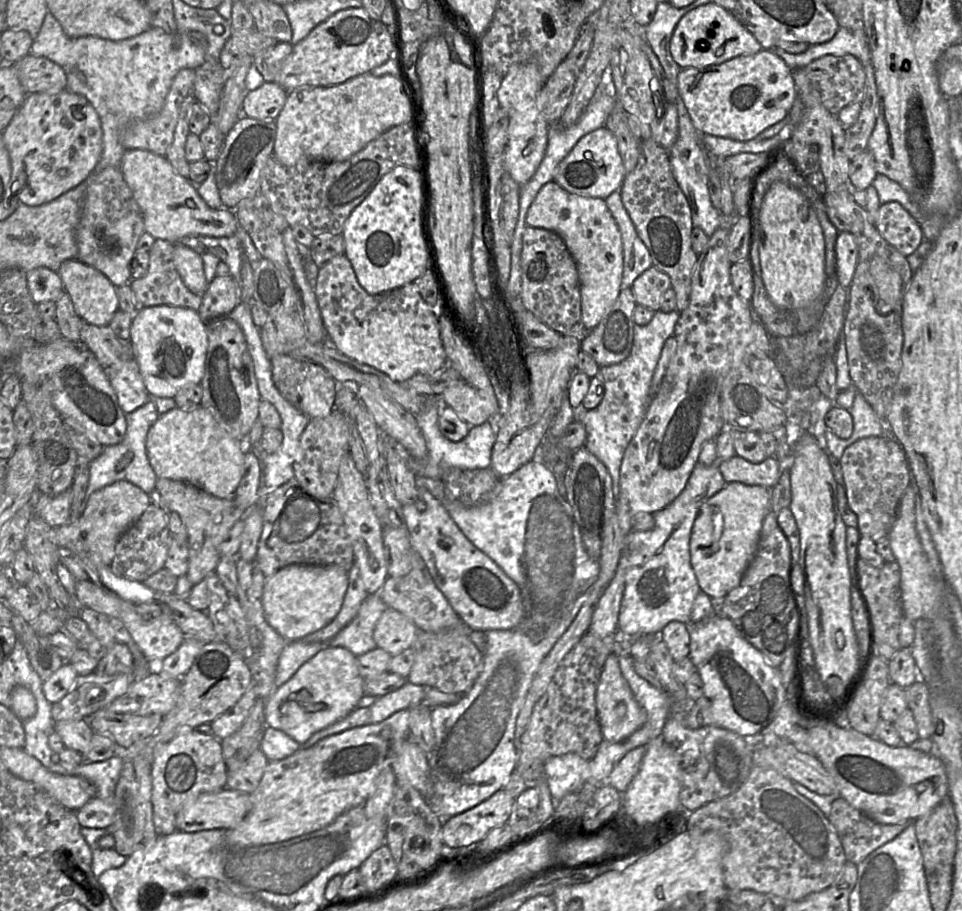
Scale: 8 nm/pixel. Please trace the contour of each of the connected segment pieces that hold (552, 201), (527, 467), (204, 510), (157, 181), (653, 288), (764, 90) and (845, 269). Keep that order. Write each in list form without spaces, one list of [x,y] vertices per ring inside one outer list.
[[[552,180],[536,195],[526,225],[553,231],[563,239],[577,266],[582,322],[594,329],[616,302],[623,277],[622,237],[605,199],[570,193]]]
[[[532,459],[511,475],[501,477],[494,496],[489,501],[472,507],[449,500],[440,478],[417,476],[415,483],[438,499],[468,540],[516,583],[523,606],[523,617],[516,627],[485,631],[483,667],[471,689],[454,704],[431,707],[435,744],[428,754],[433,783],[433,794],[428,804],[444,820],[473,808],[504,788],[516,769],[518,750],[514,743],[514,734],[517,717],[542,661],[569,628],[588,598],[590,587],[598,579],[599,560],[594,560],[587,554],[570,504],[560,493],[550,467],[539,459]]]
[[[158,478],[156,489],[169,508],[180,516],[186,527],[189,567],[185,577],[192,587],[214,572],[220,560],[219,545],[235,523],[242,519],[246,509],[240,509],[233,499],[213,496],[183,481]]]
[[[143,149],[126,150],[121,160],[121,171],[142,213],[144,230],[155,240],[180,243],[184,237],[231,237],[238,227],[234,210],[222,207],[211,209],[197,192],[197,186],[179,175],[170,162]]]
[[[654,266],[644,271],[632,285],[636,303],[655,312],[660,310],[662,297],[670,288],[670,277]]]
[[[771,49],[703,68],[682,68],[677,86],[698,132],[738,141],[751,140],[784,119],[797,98],[792,69]]]
[[[839,232],[836,244],[836,274],[839,285],[849,288],[858,263],[858,246],[855,237],[848,232]]]

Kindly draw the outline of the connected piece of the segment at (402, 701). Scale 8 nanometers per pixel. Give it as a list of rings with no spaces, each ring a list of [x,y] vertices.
[[[407,681],[401,688],[378,698],[371,706],[371,724],[377,724],[400,710],[423,703],[426,704],[426,687]]]

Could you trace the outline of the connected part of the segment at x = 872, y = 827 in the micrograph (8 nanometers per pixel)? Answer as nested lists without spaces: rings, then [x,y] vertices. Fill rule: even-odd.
[[[839,797],[833,800],[827,816],[843,846],[847,862],[858,865],[870,853],[901,834],[916,820],[880,824]]]

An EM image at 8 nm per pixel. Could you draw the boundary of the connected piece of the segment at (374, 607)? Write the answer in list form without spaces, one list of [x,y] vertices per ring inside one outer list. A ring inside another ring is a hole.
[[[369,594],[362,602],[357,615],[332,639],[329,647],[344,647],[355,656],[363,655],[377,647],[374,628],[388,606],[379,594]]]

